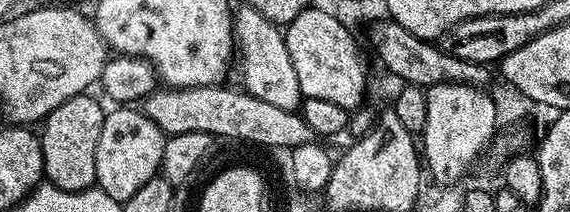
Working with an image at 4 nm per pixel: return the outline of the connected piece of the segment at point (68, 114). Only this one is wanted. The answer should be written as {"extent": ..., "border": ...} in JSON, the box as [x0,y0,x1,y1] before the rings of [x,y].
{"extent":[38,94,106,192],"border":[[[88,94],[78,96],[73,100],[68,100],[62,106],[58,106],[57,108],[55,108],[55,110],[52,111],[49,116],[44,117],[42,121],[42,127],[44,127],[44,129],[39,129],[38,132],[38,139],[40,142],[40,153],[42,154],[42,158],[44,159],[43,175],[46,177],[47,183],[51,185],[51,187],[59,188],[62,192],[86,192],[96,183],[96,171],[94,170],[94,150],[98,146],[98,134],[100,133],[100,128],[102,127],[102,125],[104,125],[104,118],[106,112],[105,109],[100,109],[99,106],[96,105],[90,97],[91,95]]]}

